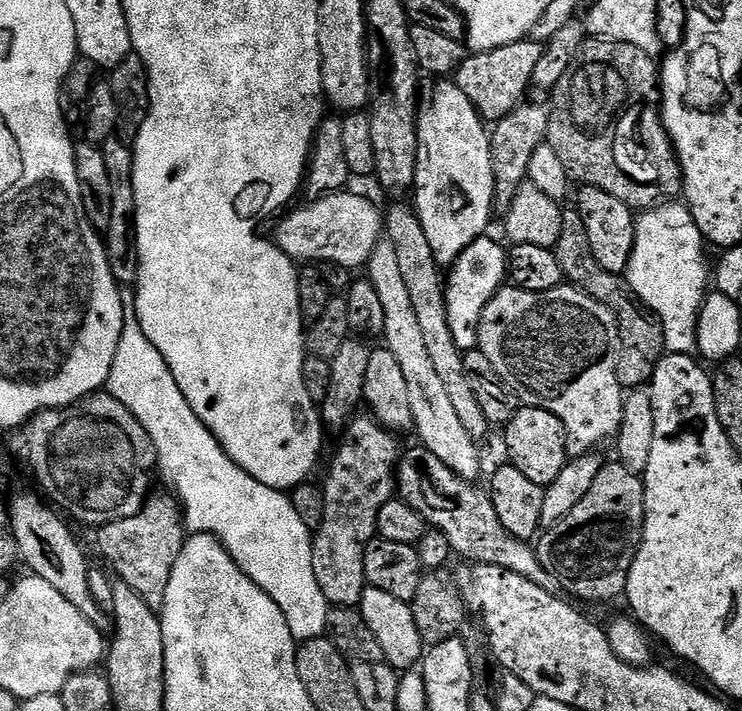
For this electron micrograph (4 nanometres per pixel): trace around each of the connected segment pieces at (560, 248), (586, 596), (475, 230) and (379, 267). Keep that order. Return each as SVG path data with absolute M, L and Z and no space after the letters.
M568 210L564 212L562 218L562 234L558 238L555 246L555 254L558 258L558 266L562 266L562 274L565 281L569 285L575 286L580 291L586 293L590 298L594 298L602 306L606 306L614 314L616 325L618 326L618 334L620 335L620 350L616 358L616 373L618 374L618 382L621 388L625 390L640 390L651 381L654 370L658 366L658 362L664 355L666 349L664 347L664 331L653 312L648 311L636 295L632 293L632 289L628 286L628 281L624 276L615 276L606 270L602 270L602 266L598 266L598 262L594 262L594 254L590 250L590 242L586 238L586 226L582 226L582 218L579 212Z
M605 463L586 498L539 537L536 557L553 581L569 592L569 597L577 596L572 597L577 601L612 600L625 595L630 566L643 533L643 479L622 463Z
M440 78L433 84L436 85L429 92L427 89L423 93L420 113L416 116L418 162L414 207L437 263L451 266L470 242L489 231L496 179L492 169L492 141L476 107L451 79Z
M387 238L372 252L372 256L366 265L366 279L378 290L378 298L382 301L382 314L386 314L384 323L383 343L394 354L394 358L406 377L406 391L410 393L410 414L414 425L414 432L420 435L419 443L430 450L430 454L442 458L454 474L458 474L463 480L479 481L480 476L480 452L478 442L462 426L458 413L454 411L450 398L446 395L446 389L442 377L434 371L430 354L426 350L422 333L418 327L414 305L410 302L410 293L402 279L402 273L398 271L398 258L394 254L394 246L390 246Z

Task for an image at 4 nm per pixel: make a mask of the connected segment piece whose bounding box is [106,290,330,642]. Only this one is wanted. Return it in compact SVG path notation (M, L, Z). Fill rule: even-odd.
M121 291L122 310L124 311L124 329L122 338L118 338L118 350L114 354L114 366L110 366L110 378L107 391L146 430L149 442L156 451L156 462L159 475L164 475L164 480L170 487L176 488L174 495L182 505L184 514L184 527L189 533L201 536L215 536L220 545L234 558L234 562L253 582L274 602L278 602L278 610L286 614L286 622L290 626L293 636L297 641L313 640L325 635L328 631L328 609L330 607L326 594L318 586L318 578L314 578L314 558L312 557L313 533L298 518L294 511L291 495L279 492L276 488L258 482L246 470L242 470L226 454L226 450L210 434L210 430L190 410L190 402L178 390L178 382L174 374L170 374L170 366L158 354L158 350L146 338L142 326L138 322L136 313L136 298L131 291Z

